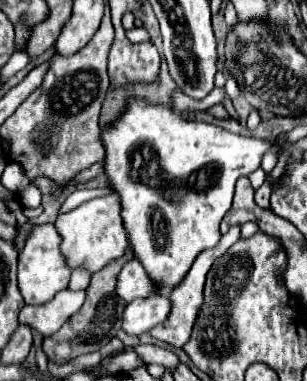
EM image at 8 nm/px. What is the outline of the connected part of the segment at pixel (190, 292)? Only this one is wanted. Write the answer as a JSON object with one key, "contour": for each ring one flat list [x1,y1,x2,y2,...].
{"contour":[[239,226,231,228,225,236,221,236,221,240,219,240,219,244,217,244,215,248,209,248,209,250,205,250,205,252,201,252,201,254,197,256,195,264,191,266,191,272,187,274,187,280,183,280,183,284,179,284,179,288,173,288,173,290,169,292,171,312,169,312,167,320,163,320,161,324,157,324,155,328,149,330,149,334,151,334,153,338,157,338,157,340,161,340,161,342,165,342,165,344,169,344,169,346,173,346,173,348,183,348,183,344,185,344,185,342,189,340,189,336,191,336,191,328,193,328,193,324,195,324,195,316,197,316,197,312,199,312,199,304,203,304,205,274,209,272,211,264,213,264,219,256,223,256,223,252,227,252,227,248,231,248,237,240,239,240]]}

